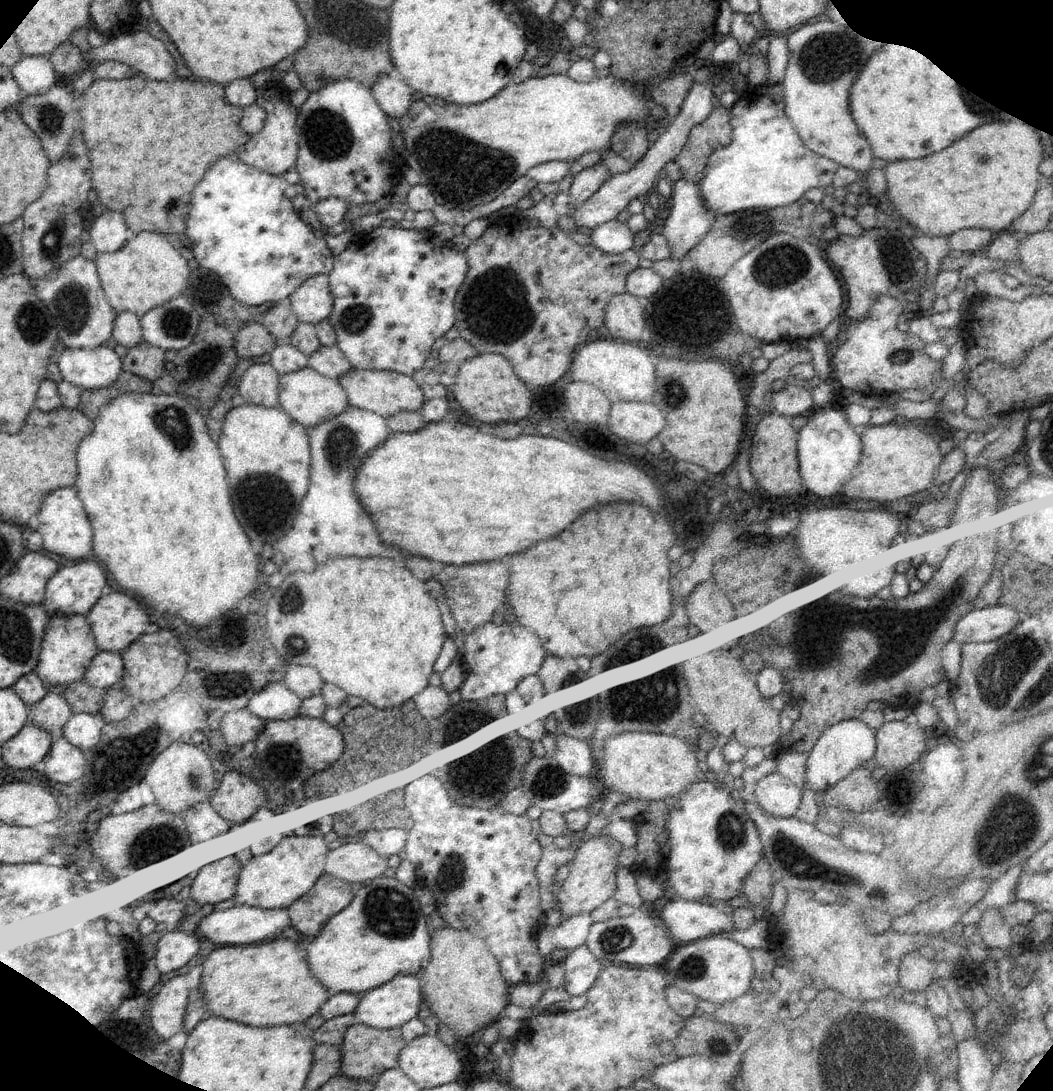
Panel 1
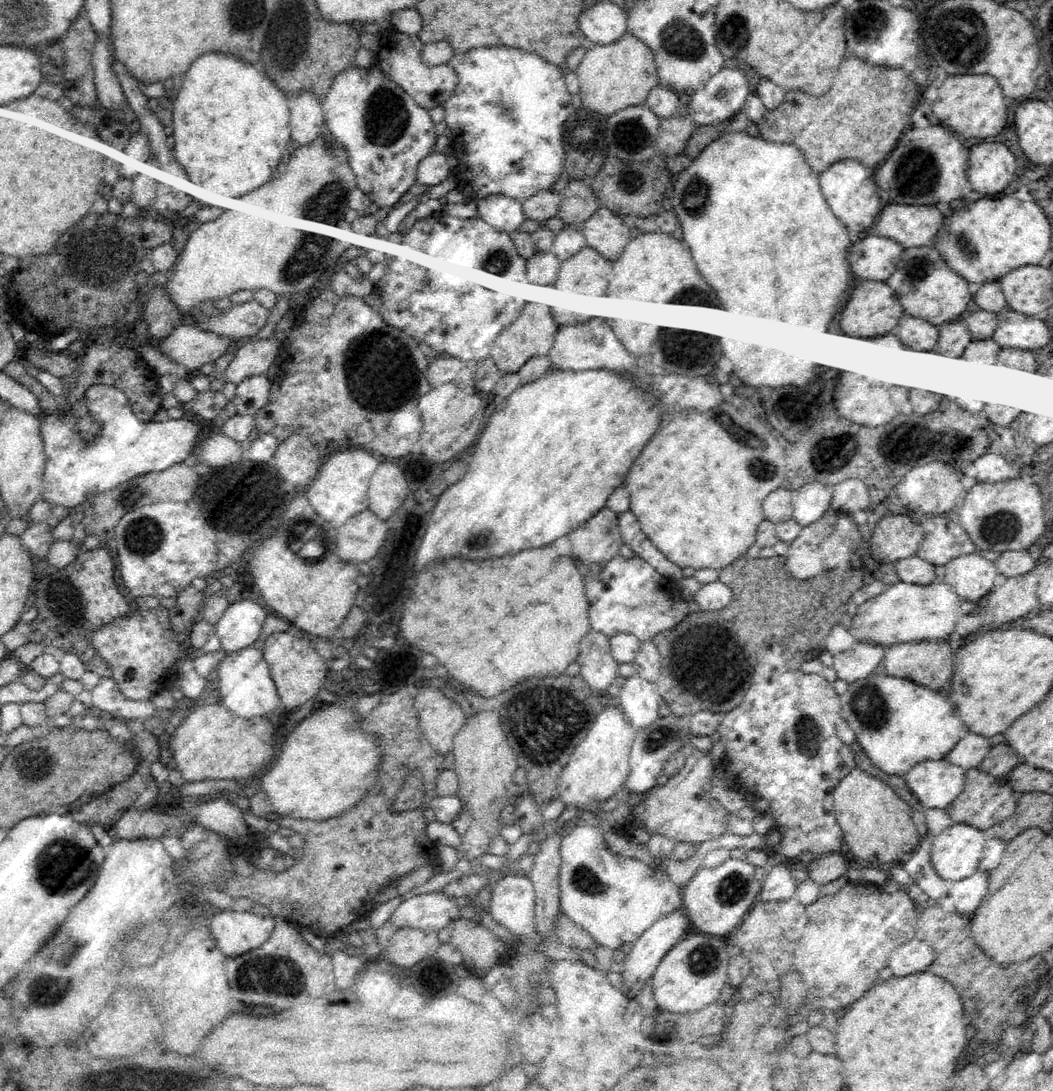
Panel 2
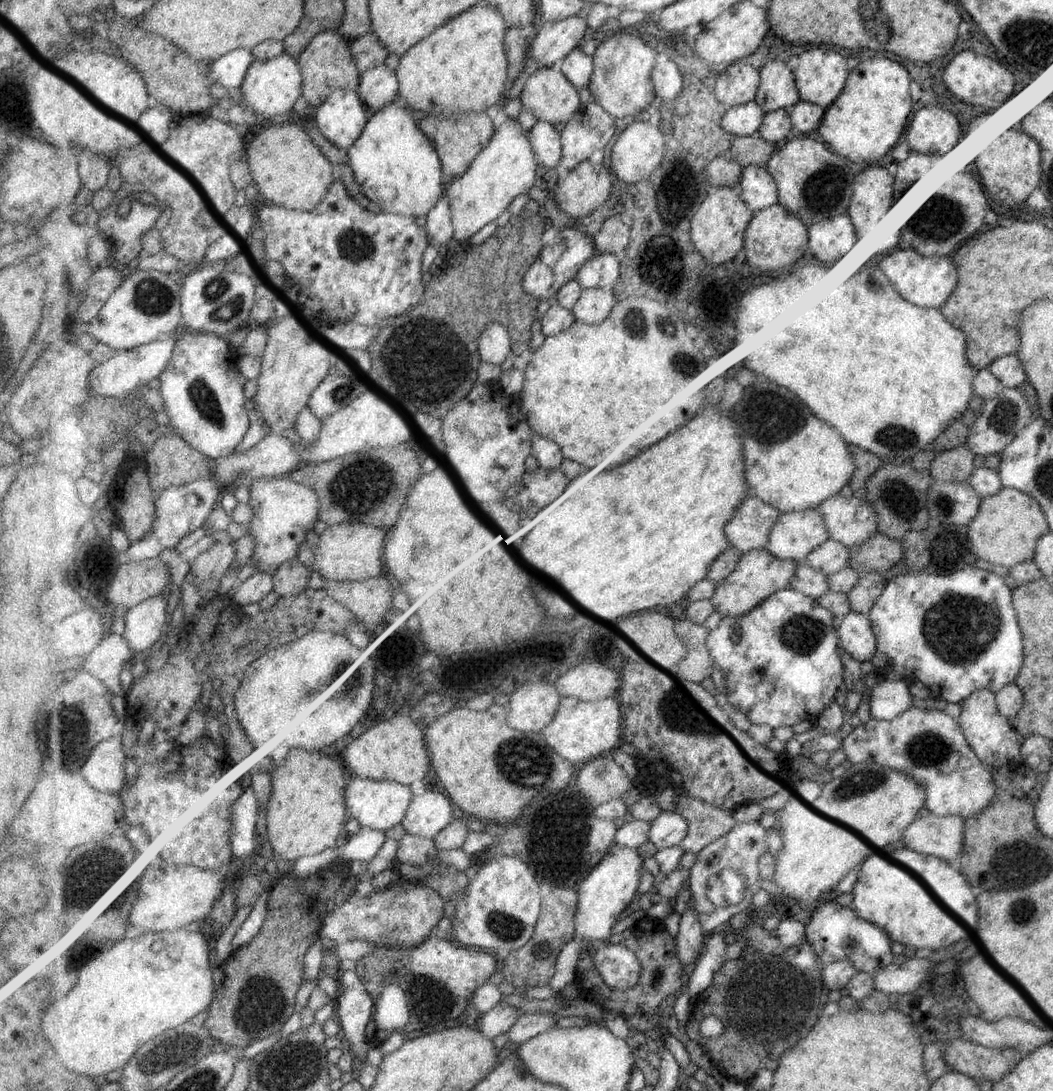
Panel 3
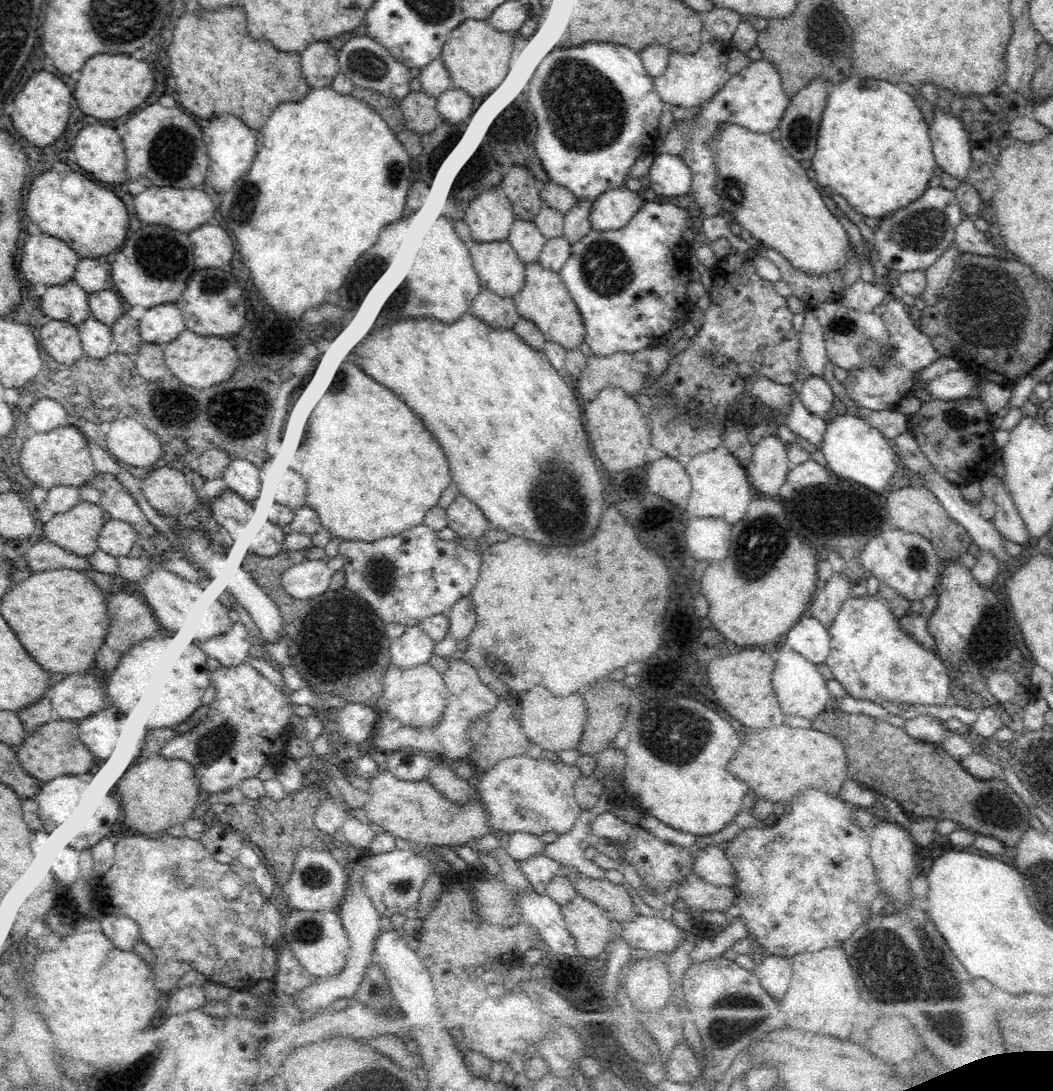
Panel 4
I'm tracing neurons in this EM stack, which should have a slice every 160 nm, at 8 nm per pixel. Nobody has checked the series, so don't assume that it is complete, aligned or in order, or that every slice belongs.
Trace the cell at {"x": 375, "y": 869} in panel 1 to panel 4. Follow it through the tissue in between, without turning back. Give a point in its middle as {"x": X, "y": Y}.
{"x": 231, "y": 647}

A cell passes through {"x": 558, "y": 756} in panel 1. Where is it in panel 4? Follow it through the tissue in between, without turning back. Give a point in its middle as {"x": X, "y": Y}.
{"x": 411, "y": 647}

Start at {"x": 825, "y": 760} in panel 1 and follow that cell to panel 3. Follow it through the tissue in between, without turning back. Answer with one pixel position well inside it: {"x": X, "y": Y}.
{"x": 146, "y": 623}

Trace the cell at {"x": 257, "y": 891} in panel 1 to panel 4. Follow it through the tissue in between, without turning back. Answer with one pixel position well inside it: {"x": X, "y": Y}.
{"x": 183, "y": 606}

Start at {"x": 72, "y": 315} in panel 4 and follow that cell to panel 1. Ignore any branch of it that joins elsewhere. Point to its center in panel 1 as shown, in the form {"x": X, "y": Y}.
{"x": 28, "y": 746}

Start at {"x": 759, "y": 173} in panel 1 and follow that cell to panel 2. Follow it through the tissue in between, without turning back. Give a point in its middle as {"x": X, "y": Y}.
{"x": 123, "y": 445}

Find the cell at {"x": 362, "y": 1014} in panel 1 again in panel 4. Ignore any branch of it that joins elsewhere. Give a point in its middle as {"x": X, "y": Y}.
{"x": 106, "y": 732}

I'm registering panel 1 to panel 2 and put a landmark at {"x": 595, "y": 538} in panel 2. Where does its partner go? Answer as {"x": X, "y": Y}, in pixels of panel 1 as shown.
{"x": 467, "y": 582}

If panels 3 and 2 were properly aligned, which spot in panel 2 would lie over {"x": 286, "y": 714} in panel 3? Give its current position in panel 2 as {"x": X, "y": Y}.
{"x": 318, "y": 771}

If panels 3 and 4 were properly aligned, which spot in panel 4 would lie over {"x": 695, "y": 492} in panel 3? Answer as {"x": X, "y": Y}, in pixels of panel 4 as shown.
{"x": 464, "y": 380}

